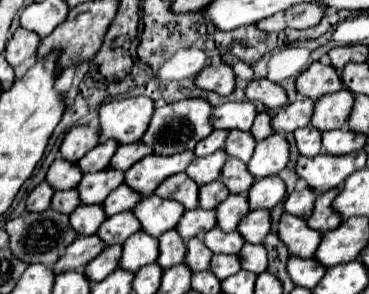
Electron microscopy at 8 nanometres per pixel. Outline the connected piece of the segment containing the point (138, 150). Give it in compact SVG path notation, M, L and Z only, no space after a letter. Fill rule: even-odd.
M133 142L133 144L121 144L115 152L115 158L111 160L111 166L117 170L129 170L137 160L153 154L153 148L145 142Z

